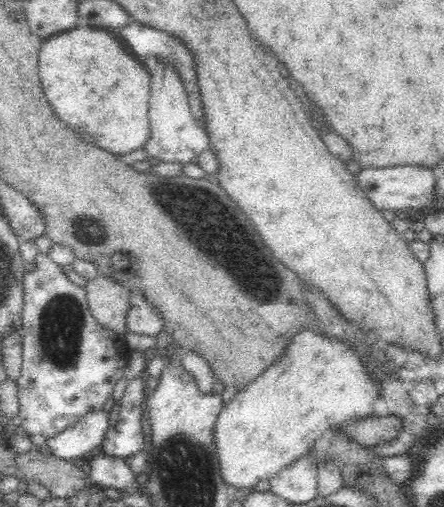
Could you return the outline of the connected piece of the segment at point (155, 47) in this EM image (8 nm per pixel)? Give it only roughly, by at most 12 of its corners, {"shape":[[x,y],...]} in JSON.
{"shape":[[135,18],[116,32],[141,62],[169,59],[195,122],[207,130],[197,59],[187,41]]}

